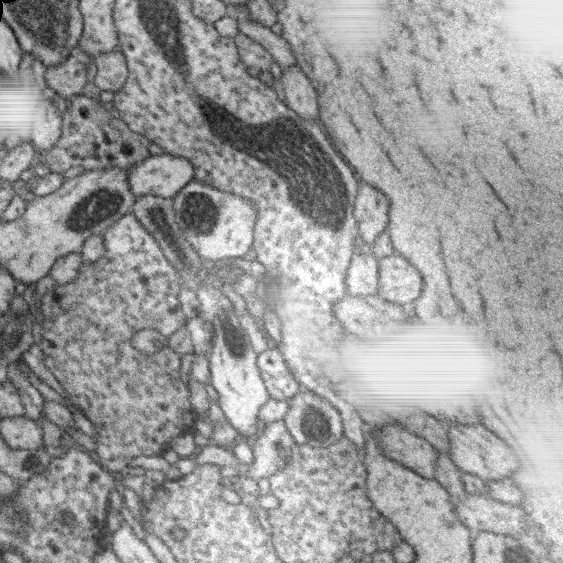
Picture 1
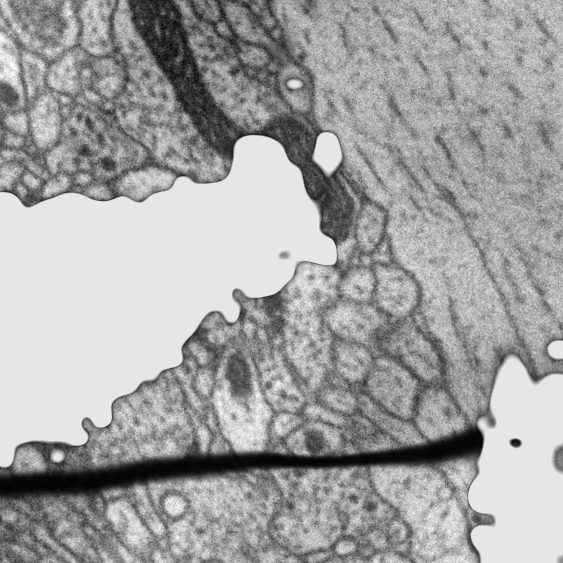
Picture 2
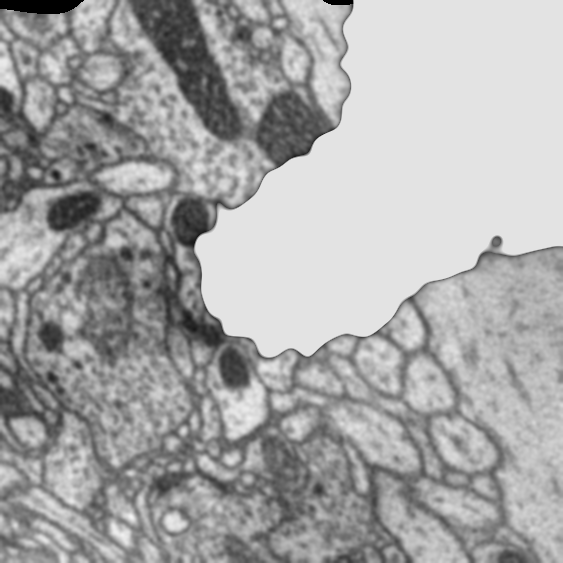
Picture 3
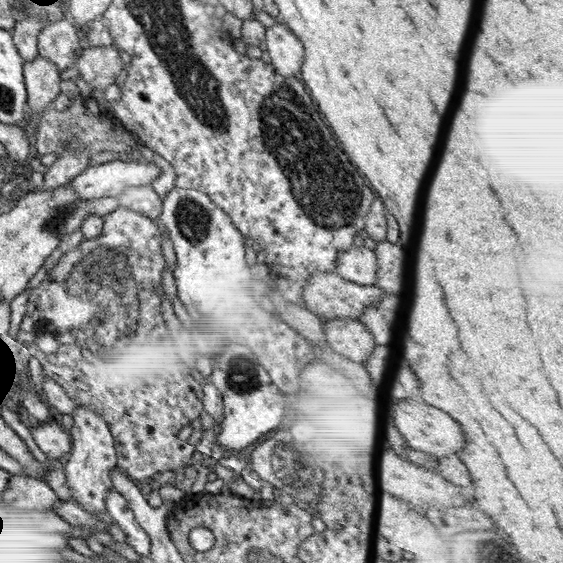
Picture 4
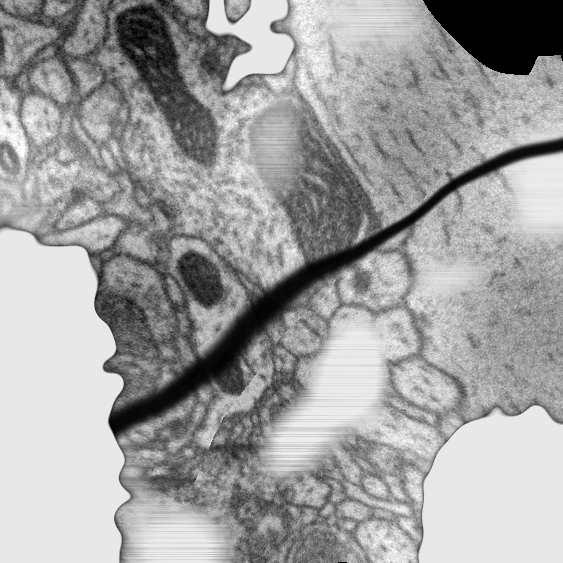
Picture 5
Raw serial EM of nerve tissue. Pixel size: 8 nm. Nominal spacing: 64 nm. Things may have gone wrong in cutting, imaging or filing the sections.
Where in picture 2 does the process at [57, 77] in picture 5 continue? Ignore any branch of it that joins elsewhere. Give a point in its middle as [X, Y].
[63, 75]

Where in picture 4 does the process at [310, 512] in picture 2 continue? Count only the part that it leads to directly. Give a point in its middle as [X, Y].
[345, 503]

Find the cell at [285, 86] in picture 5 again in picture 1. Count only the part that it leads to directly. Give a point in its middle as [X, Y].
[300, 96]

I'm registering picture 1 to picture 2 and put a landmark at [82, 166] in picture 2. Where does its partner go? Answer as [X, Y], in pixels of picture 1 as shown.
[81, 159]

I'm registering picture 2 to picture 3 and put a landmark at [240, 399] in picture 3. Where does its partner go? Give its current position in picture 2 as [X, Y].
[247, 423]

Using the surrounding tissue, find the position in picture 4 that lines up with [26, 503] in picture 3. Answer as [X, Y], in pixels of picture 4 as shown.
[46, 512]

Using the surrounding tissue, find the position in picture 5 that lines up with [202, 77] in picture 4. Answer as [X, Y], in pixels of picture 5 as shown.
[197, 118]

